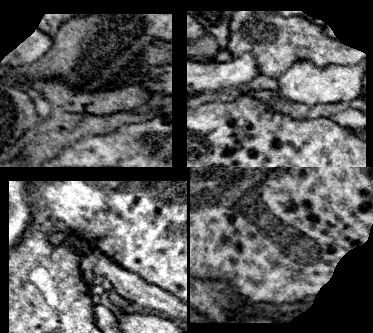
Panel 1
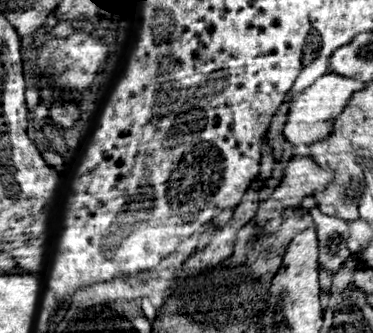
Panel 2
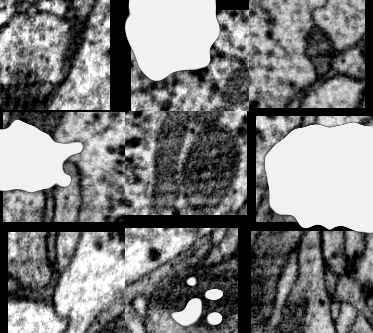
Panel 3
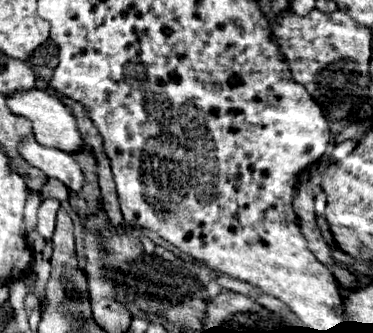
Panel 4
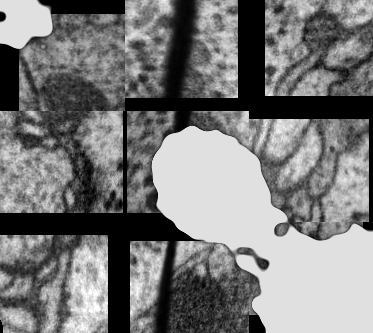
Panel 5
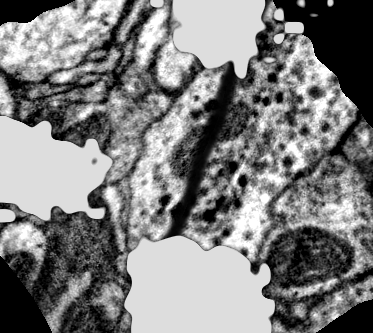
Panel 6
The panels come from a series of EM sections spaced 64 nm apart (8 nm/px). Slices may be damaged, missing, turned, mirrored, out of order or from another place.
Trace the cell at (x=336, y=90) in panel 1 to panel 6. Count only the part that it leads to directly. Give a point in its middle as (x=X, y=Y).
(x=172, y=63)

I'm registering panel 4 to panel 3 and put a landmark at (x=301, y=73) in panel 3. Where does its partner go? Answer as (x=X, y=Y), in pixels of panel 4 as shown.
(x=61, y=82)

